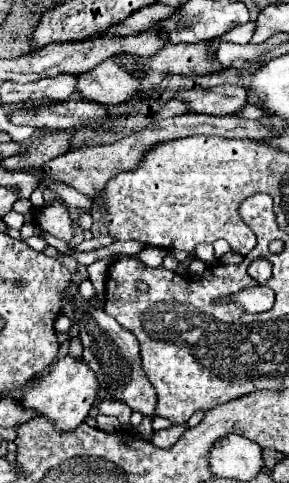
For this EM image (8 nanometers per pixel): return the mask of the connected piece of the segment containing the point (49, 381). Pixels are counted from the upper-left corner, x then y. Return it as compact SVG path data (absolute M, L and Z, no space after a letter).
M66 356L66 358L58 358L54 362L52 370L46 376L42 376L40 380L36 380L18 398L18 402L24 408L34 410L38 416L48 418L58 432L72 432L84 422L90 408L94 404L98 404L96 392L98 392L98 380L96 380L94 372L86 366L86 362L84 360L76 362L72 356Z

